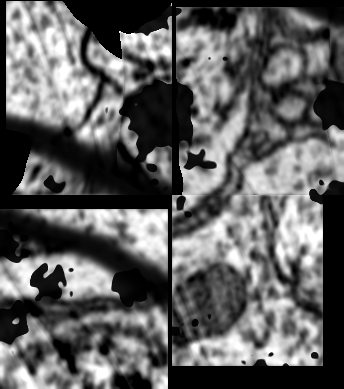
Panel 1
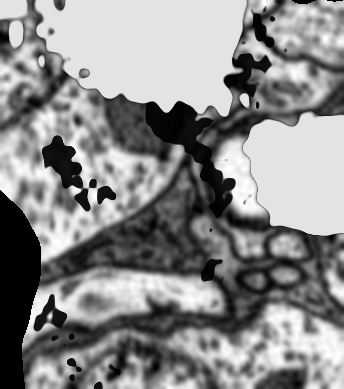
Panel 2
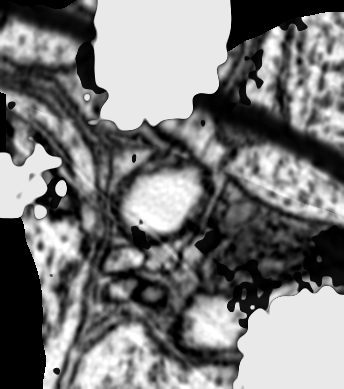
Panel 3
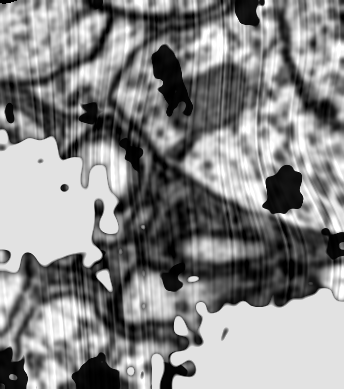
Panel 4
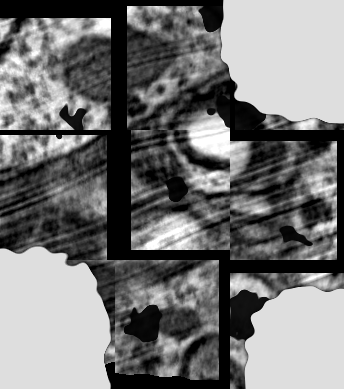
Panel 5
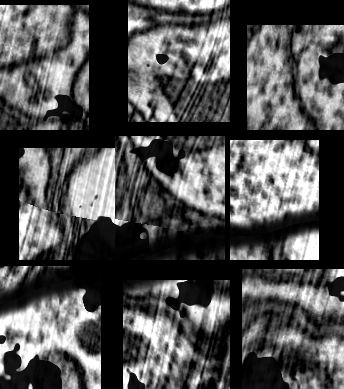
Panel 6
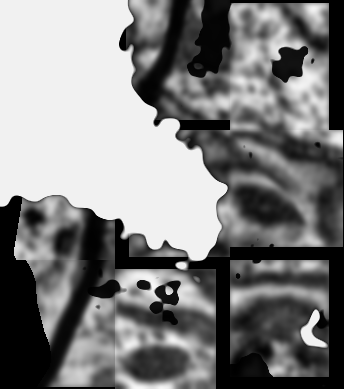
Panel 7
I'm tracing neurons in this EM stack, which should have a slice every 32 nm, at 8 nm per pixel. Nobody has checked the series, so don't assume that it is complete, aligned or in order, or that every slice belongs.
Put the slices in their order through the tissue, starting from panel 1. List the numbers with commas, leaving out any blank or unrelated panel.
1, 2, 3, 4, 5, 6, 7

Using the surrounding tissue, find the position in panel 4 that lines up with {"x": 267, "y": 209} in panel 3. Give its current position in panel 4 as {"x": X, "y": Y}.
{"x": 203, "y": 191}

